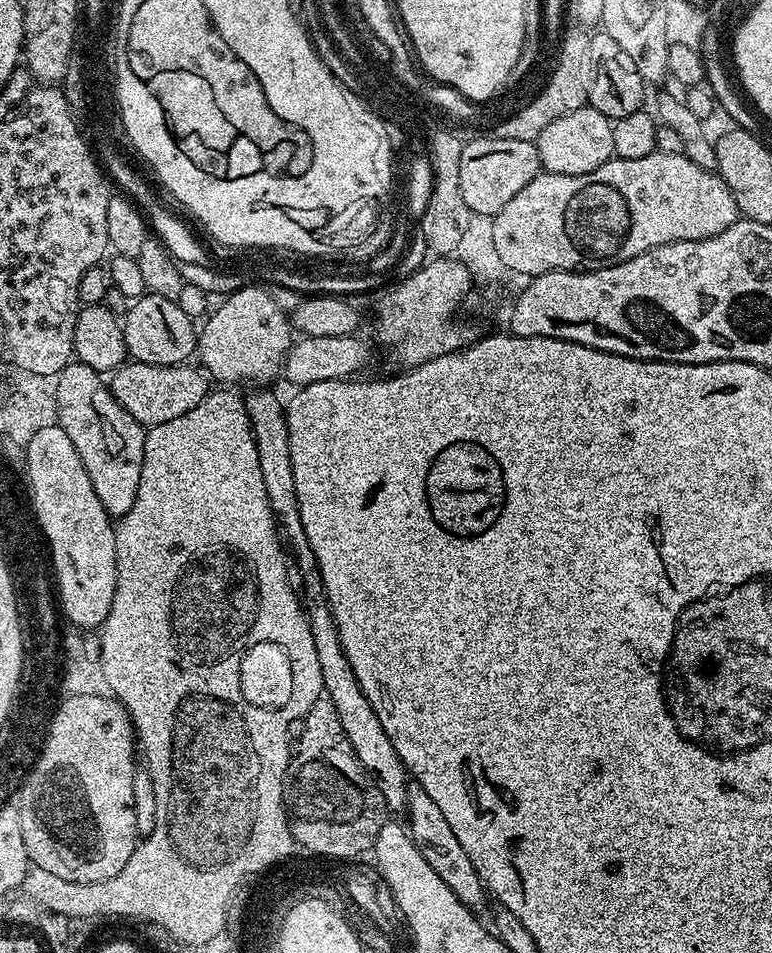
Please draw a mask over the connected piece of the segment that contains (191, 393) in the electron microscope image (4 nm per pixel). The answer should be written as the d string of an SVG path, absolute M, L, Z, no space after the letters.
M128 362L115 369L110 376L112 396L142 426L170 422L194 410L210 395L209 377L191 363L142 364Z

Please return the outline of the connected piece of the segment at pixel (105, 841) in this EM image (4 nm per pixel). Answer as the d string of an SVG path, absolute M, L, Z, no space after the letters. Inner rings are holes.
M69 695L64 699L56 713L51 713L43 745L18 789L22 842L26 842L26 854L35 867L50 870L66 882L106 882L130 862L138 843L133 789L138 744L128 711L111 695Z

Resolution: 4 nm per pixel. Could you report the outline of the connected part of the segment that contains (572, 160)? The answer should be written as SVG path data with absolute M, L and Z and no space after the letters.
M587 106L554 118L534 141L541 169L554 174L577 176L602 166L614 156L612 125L613 121L606 114Z

